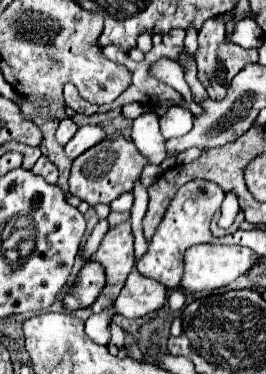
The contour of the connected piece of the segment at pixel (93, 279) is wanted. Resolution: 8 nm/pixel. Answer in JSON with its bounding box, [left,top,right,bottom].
[63,262,105,310]

